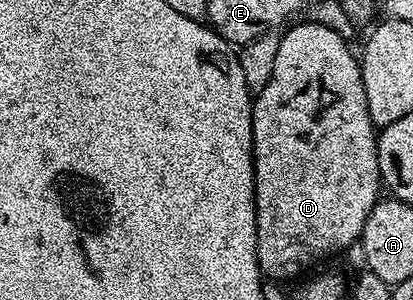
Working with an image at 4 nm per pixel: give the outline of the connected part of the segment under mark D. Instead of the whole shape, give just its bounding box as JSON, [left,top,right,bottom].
[253,24,383,283]

